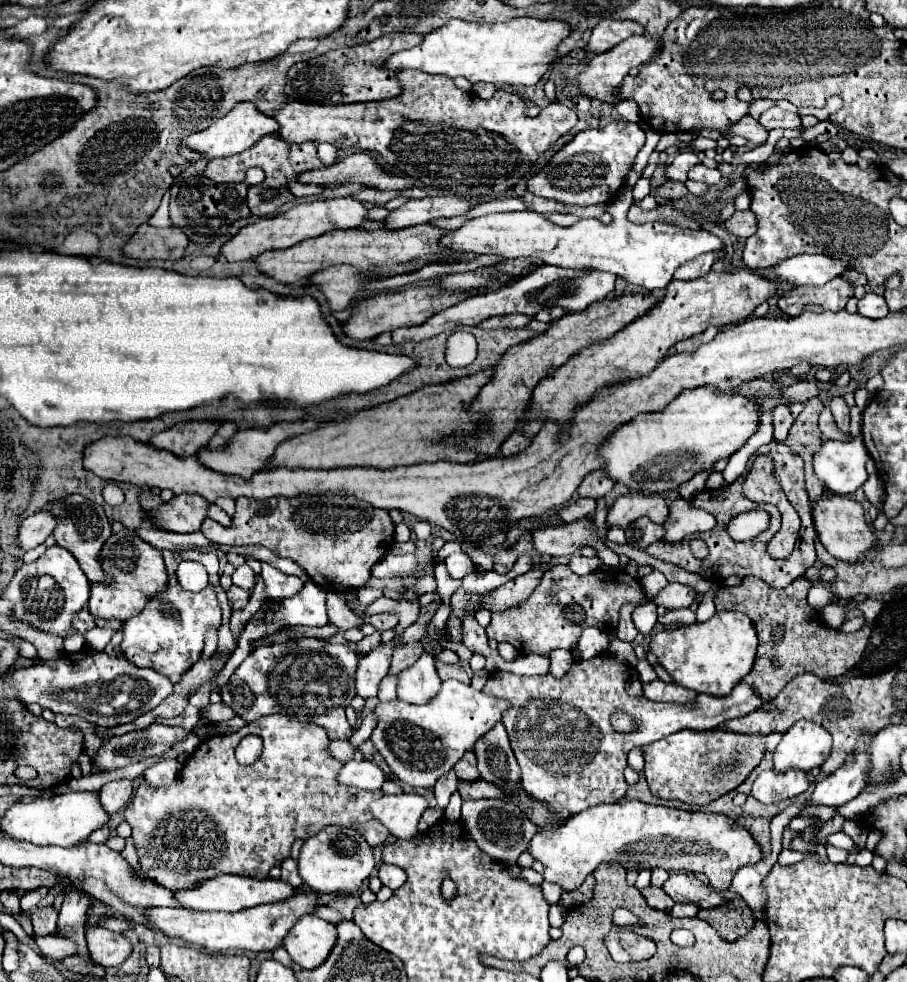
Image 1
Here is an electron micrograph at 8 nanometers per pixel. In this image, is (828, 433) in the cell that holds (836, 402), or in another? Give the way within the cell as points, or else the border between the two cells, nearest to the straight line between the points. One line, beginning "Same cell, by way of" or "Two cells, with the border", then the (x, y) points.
Two cells, with the border (827, 405), (830, 407), (833, 417), (835, 418), (837, 425), (841, 428), (841, 431), (844, 431), (846, 434), (848, 433)

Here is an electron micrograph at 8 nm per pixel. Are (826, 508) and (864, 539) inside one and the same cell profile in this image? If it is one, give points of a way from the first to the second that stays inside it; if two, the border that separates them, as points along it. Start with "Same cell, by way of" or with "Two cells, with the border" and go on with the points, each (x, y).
Same cell, by way of (831, 514)

